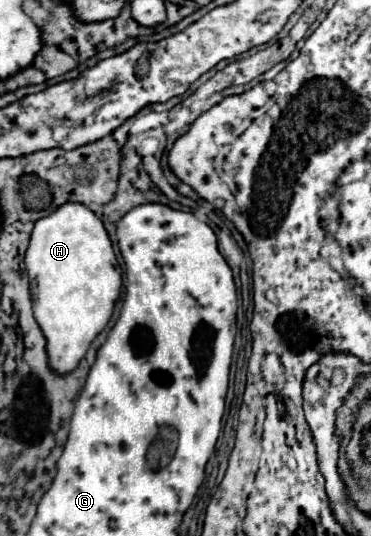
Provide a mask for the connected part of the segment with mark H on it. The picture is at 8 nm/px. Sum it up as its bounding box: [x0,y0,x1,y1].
[25,203,121,371]

